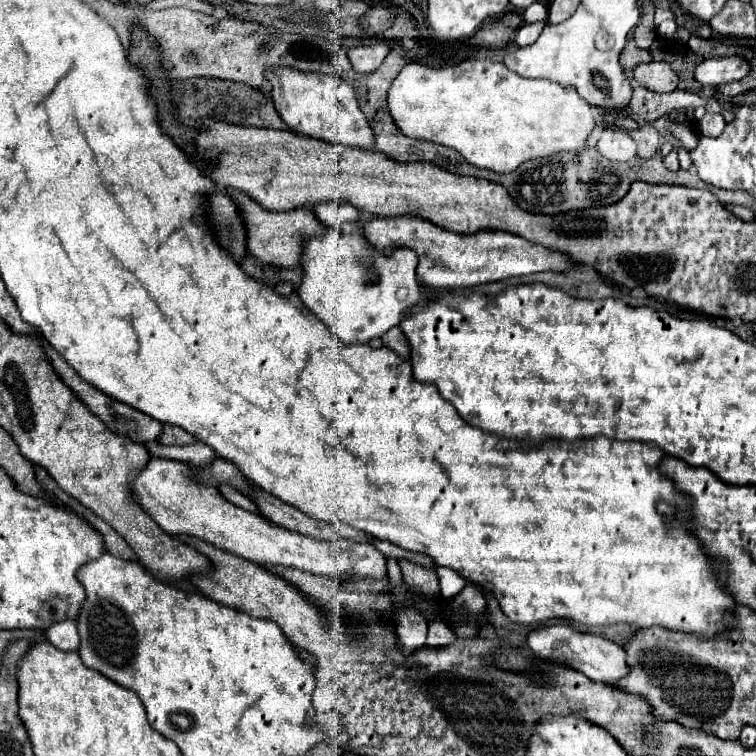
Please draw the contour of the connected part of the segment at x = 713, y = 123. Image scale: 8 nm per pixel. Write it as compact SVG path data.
M706 113L700 119L700 131L702 131L702 135L716 137L716 135L720 135L720 131L724 131L724 127L726 127L726 119L720 113Z

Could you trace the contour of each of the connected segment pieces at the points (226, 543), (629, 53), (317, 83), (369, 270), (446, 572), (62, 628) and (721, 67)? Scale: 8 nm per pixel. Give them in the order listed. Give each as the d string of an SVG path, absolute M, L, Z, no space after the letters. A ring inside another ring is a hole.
M150 457L148 467L132 483L132 495L166 533L198 537L260 567L290 567L326 579L340 579L342 583L384 581L388 577L386 559L374 547L348 543L348 539L316 541L300 537L300 533L278 527L256 513L232 505L222 499L218 491L212 491L212 487L202 487L192 479L192 469L186 469L174 459Z
M632 39L626 43L626 47L624 47L622 55L620 55L620 65L622 65L622 69L634 69L636 65L648 63L648 61L652 61L650 51L636 47Z
M276 69L268 71L268 81L272 85L272 99L274 107L280 113L282 121L300 135L324 139L340 145L360 147L360 149L374 149L374 131L360 111L354 89L340 77L334 75L320 75L320 73L300 73Z
M332 229L304 247L304 279L298 295L338 341L344 345L368 343L400 325L406 313L420 301L416 253L398 249L386 257L364 241L360 229L354 229L350 235Z
M438 567L436 575L440 579L442 597L452 597L452 595L456 595L456 591L460 591L460 587L466 585L466 579L460 577L460 575L456 575L456 571L452 571L448 567Z
M60 621L54 623L46 631L46 639L58 647L60 651L78 651L80 649L80 635L76 629L76 621Z
M718 57L718 59L706 59L696 67L696 79L702 85L722 85L736 79L742 79L750 71L748 61L740 57Z

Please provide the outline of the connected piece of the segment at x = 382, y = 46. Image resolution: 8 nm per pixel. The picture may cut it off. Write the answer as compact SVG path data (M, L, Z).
M388 43L358 45L358 47L348 49L348 59L356 73L374 73L382 65L388 51L390 51Z

